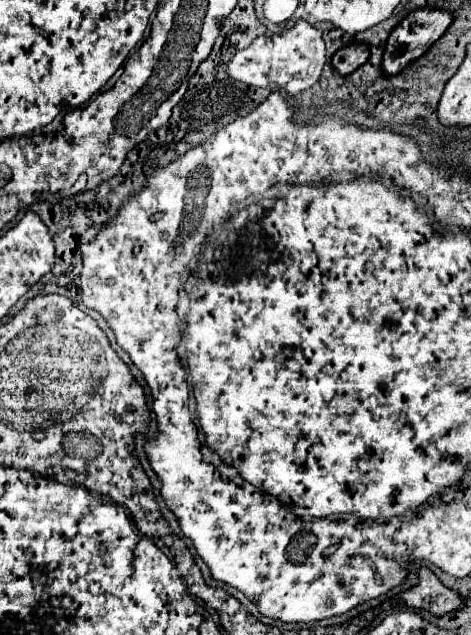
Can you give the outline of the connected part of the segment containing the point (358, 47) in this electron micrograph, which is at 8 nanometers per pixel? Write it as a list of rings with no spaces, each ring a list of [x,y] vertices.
[[[352,44],[352,46],[338,50],[332,56],[332,64],[340,74],[346,76],[346,74],[352,74],[358,66],[362,66],[368,60],[368,56],[370,56],[370,52],[364,44]]]

